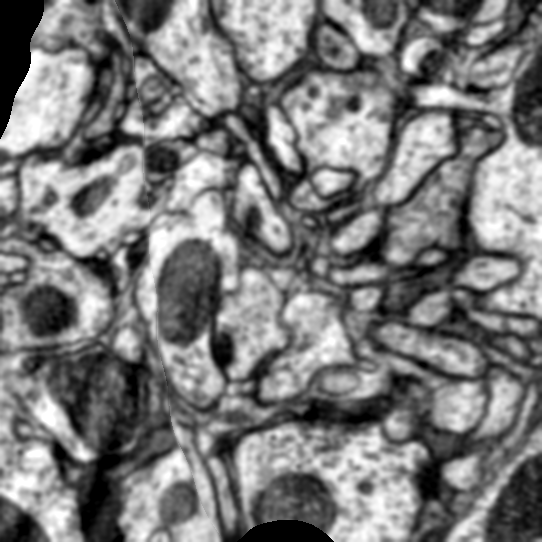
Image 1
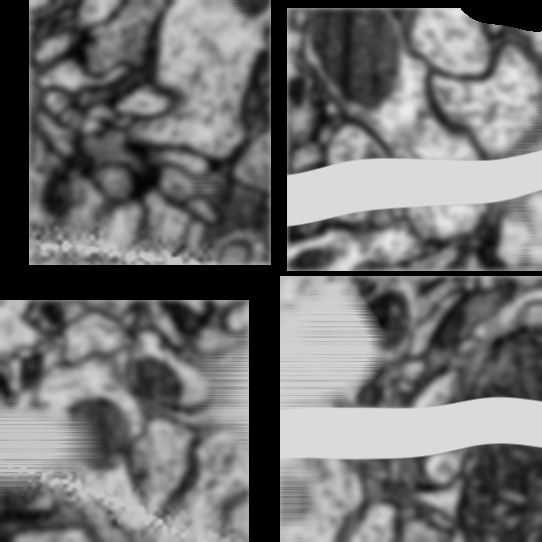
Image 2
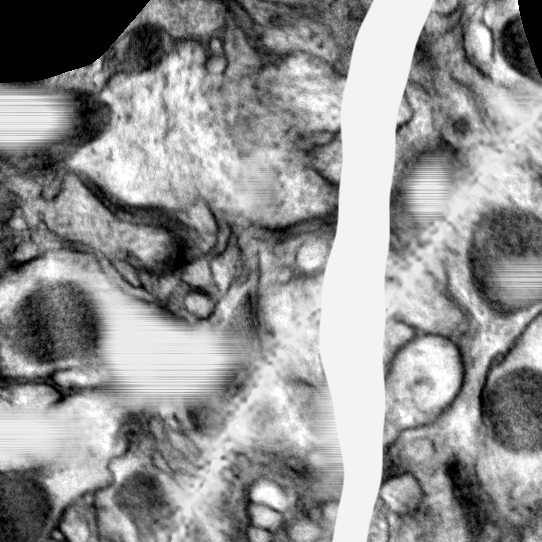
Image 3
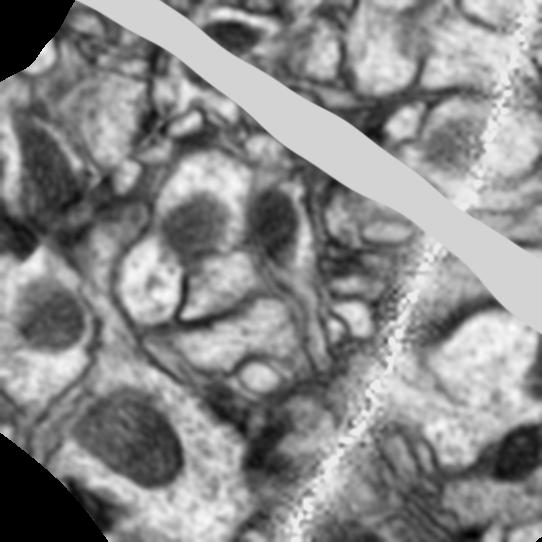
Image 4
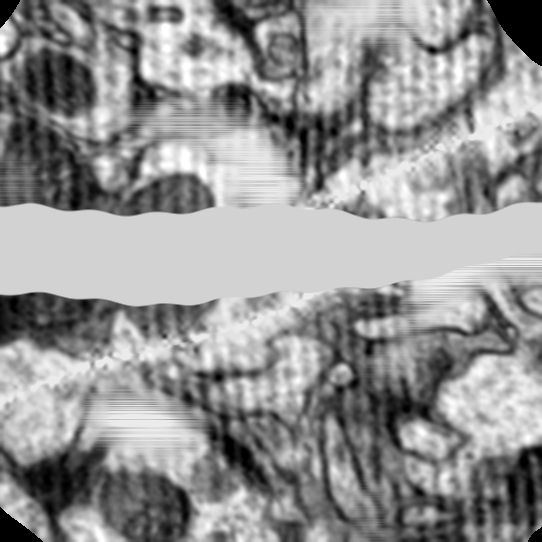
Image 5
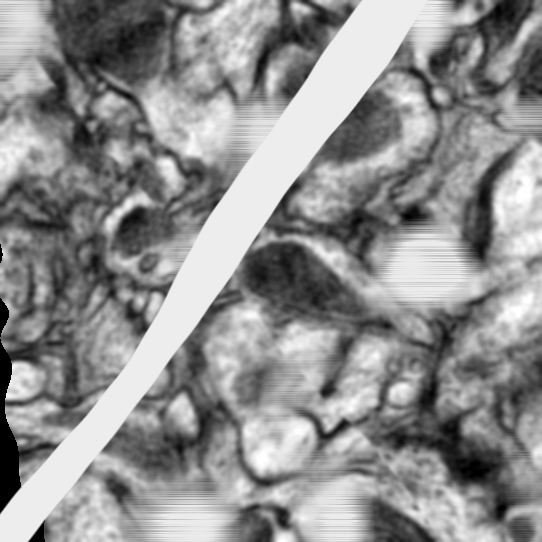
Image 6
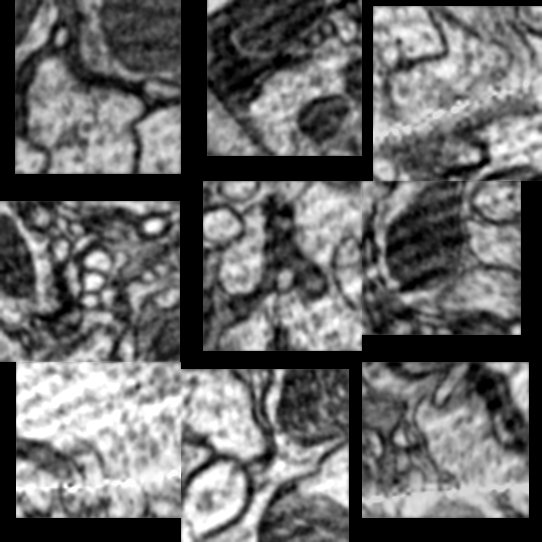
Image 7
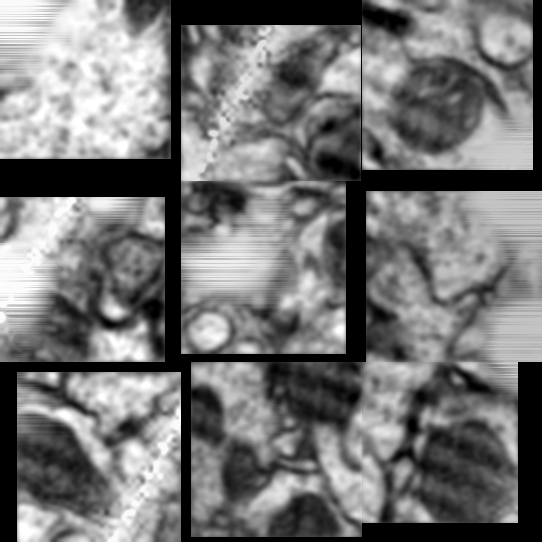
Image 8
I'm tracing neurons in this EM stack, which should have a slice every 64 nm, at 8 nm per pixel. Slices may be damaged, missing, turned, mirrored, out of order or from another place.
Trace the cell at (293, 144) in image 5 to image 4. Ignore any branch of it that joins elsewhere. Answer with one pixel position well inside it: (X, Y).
(267, 150)

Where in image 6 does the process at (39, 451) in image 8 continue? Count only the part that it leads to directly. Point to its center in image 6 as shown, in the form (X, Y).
(320, 275)

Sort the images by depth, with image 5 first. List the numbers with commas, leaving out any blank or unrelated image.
5, 1, 2, 4, 6, 3, 7, 8

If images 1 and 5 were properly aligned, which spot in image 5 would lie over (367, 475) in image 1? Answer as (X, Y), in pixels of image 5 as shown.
(228, 531)

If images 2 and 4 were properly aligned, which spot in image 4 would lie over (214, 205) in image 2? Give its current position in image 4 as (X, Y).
(414, 488)

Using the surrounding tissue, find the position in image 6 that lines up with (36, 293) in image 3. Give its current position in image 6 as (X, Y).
(393, 107)

